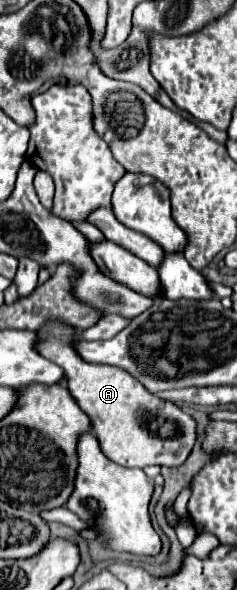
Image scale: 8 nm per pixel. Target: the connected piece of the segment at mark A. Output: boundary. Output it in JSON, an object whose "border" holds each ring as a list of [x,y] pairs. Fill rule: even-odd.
{"border":[[[60,321],[46,323],[40,331],[40,353],[52,363],[60,365],[66,373],[66,385],[80,405],[80,409],[92,421],[92,433],[100,439],[102,451],[118,465],[124,467],[148,467],[148,465],[182,465],[198,439],[196,421],[184,413],[178,405],[162,401],[154,393],[146,391],[132,375],[118,367],[84,363],[76,351],[70,347],[74,341],[74,331],[70,325]],[[154,425],[154,429],[152,429]],[[154,431],[154,433],[152,433]]]}

